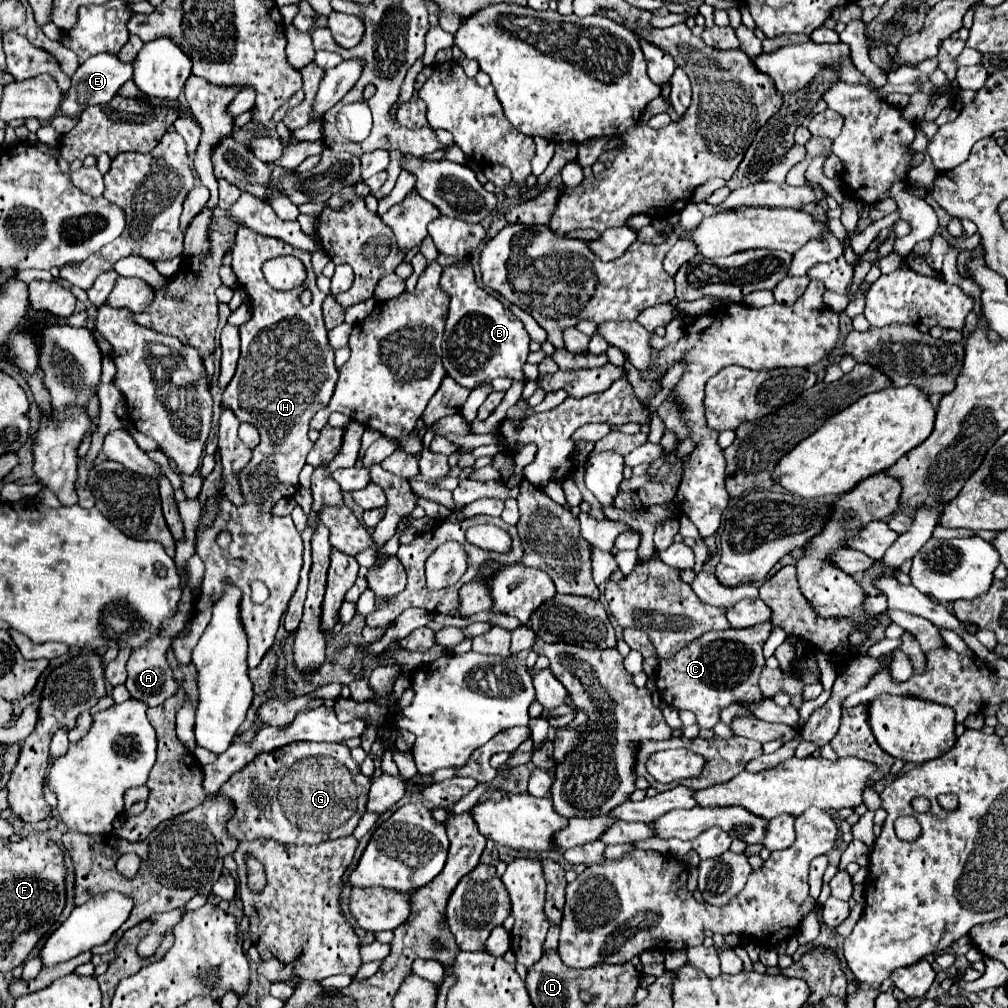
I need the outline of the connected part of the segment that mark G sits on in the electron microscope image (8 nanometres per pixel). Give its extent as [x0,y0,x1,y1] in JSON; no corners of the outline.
[220,741,370,845]

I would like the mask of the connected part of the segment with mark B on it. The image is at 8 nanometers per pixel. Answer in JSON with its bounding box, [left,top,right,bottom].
[440,263,530,389]

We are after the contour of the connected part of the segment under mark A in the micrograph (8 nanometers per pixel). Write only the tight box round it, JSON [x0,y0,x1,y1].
[126,584,194,707]

